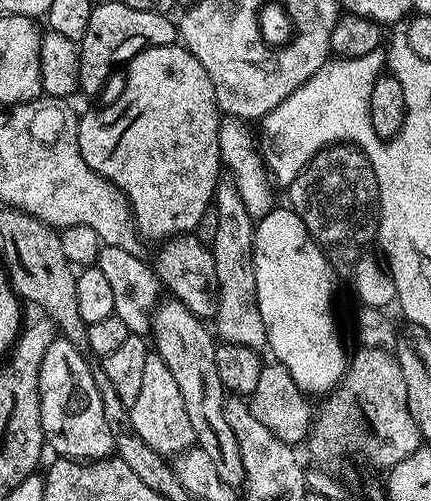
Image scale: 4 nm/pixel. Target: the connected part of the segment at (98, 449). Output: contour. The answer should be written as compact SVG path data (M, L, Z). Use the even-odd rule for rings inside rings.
M64 338L50 339L47 350L43 354L43 362L39 370L39 414L41 429L45 435L45 443L57 451L61 458L72 458L78 462L104 460L114 451L111 426L107 426L107 418L103 418L103 398L99 398L99 390L95 386L93 369L90 361L85 361L86 353L76 344Z

